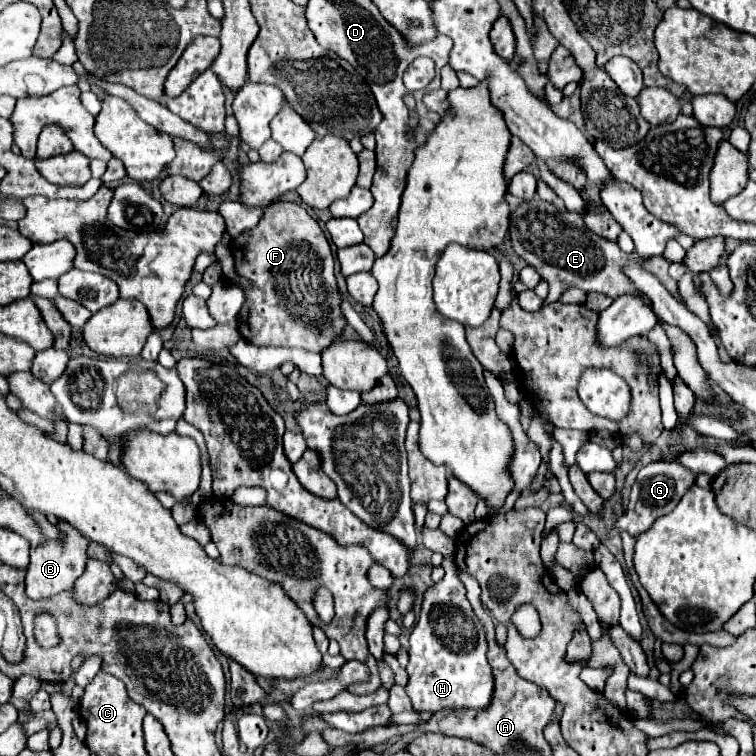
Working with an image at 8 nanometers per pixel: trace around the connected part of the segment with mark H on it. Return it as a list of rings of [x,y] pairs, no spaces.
[[[444,558],[442,562],[446,574],[440,582],[430,586],[424,592],[420,616],[412,628],[410,634],[410,662],[406,666],[408,672],[408,684],[406,694],[412,700],[414,710],[418,712],[440,712],[440,710],[484,710],[492,702],[492,690],[494,690],[494,676],[492,668],[488,664],[488,642],[484,638],[484,624],[476,618],[462,582],[456,576],[456,566],[450,558]]]

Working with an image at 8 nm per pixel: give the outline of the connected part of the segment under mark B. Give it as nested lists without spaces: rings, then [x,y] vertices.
[[[60,520],[56,528],[64,534],[60,542],[48,540],[44,542],[44,546],[36,546],[36,550],[30,550],[30,564],[28,564],[28,574],[26,574],[26,594],[34,600],[54,596],[62,590],[70,590],[76,578],[80,578],[86,568],[88,540],[74,526],[68,526],[68,522],[64,520]]]

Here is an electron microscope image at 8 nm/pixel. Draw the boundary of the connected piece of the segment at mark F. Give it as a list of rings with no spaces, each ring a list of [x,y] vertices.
[[[290,202],[272,204],[258,226],[242,232],[230,244],[230,248],[236,262],[236,272],[254,282],[252,288],[244,288],[246,302],[238,318],[242,338],[256,346],[286,346],[322,352],[336,336],[342,334],[346,318],[340,312],[340,294],[334,278],[334,258],[330,254],[330,244],[320,224],[302,206]]]

